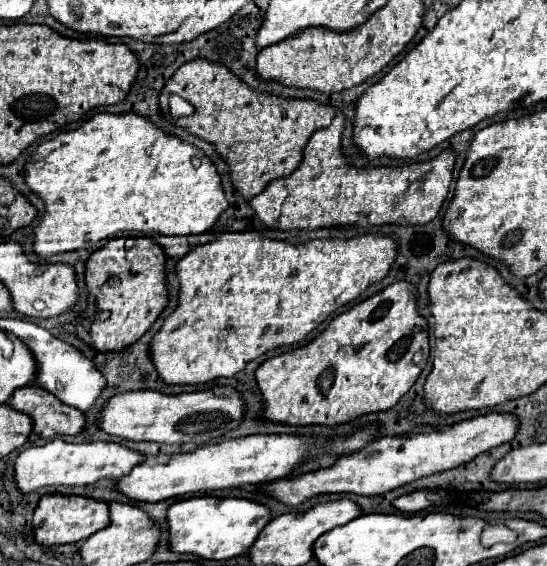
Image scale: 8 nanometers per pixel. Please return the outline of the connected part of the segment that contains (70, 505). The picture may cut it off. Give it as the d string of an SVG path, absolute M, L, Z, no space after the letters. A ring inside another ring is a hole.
M46 494L36 512L34 512L34 538L40 544L54 546L54 544L70 544L80 542L94 532L106 528L110 522L108 504L104 500L94 500L86 496L66 496L66 494Z

